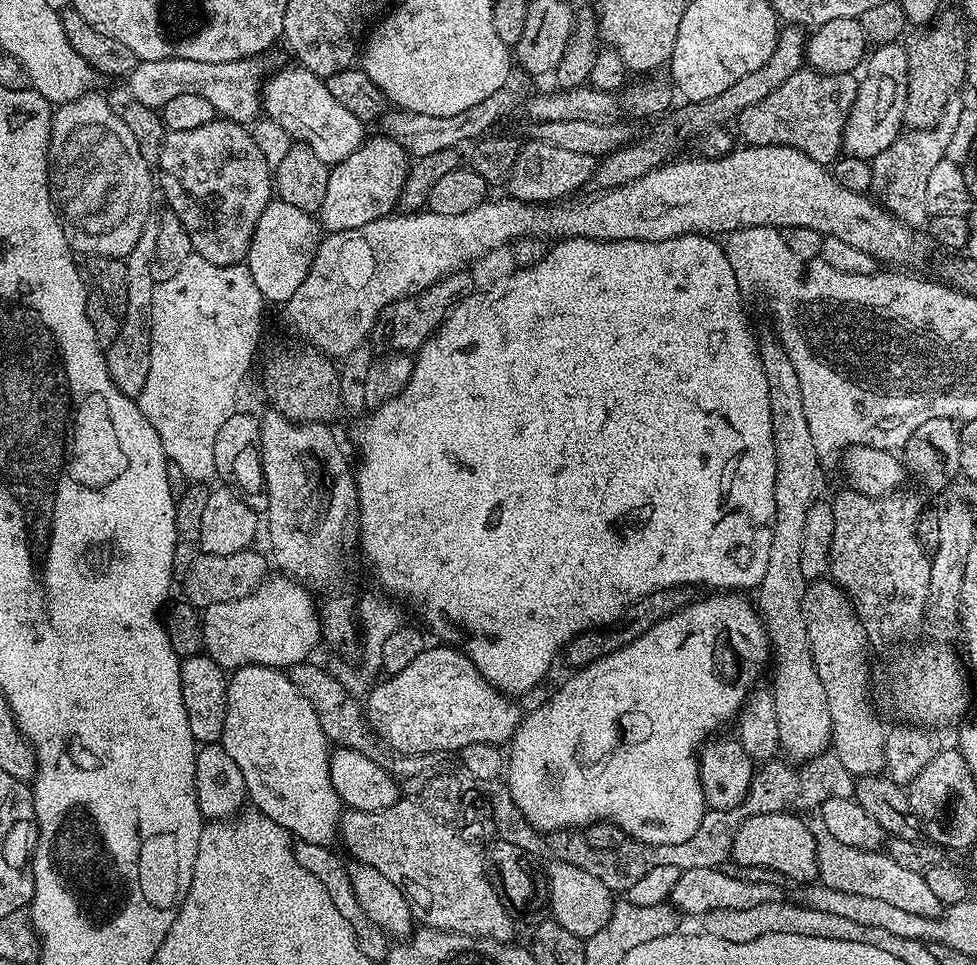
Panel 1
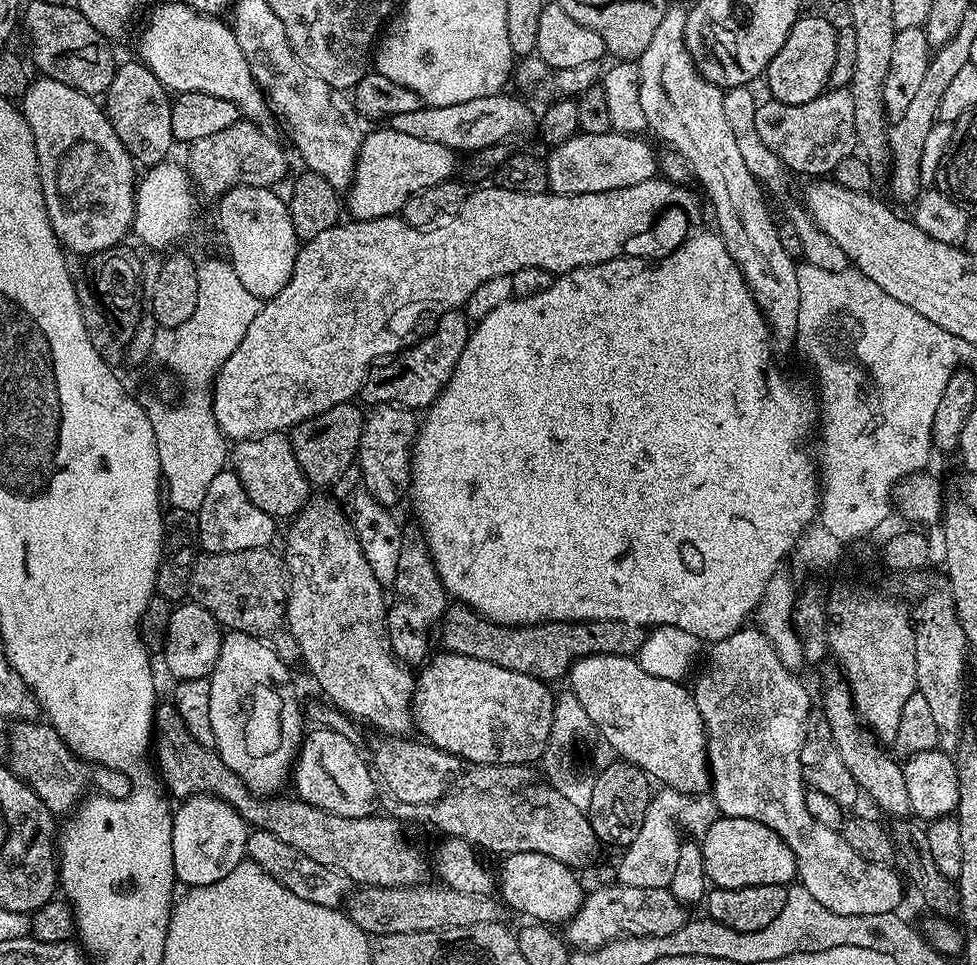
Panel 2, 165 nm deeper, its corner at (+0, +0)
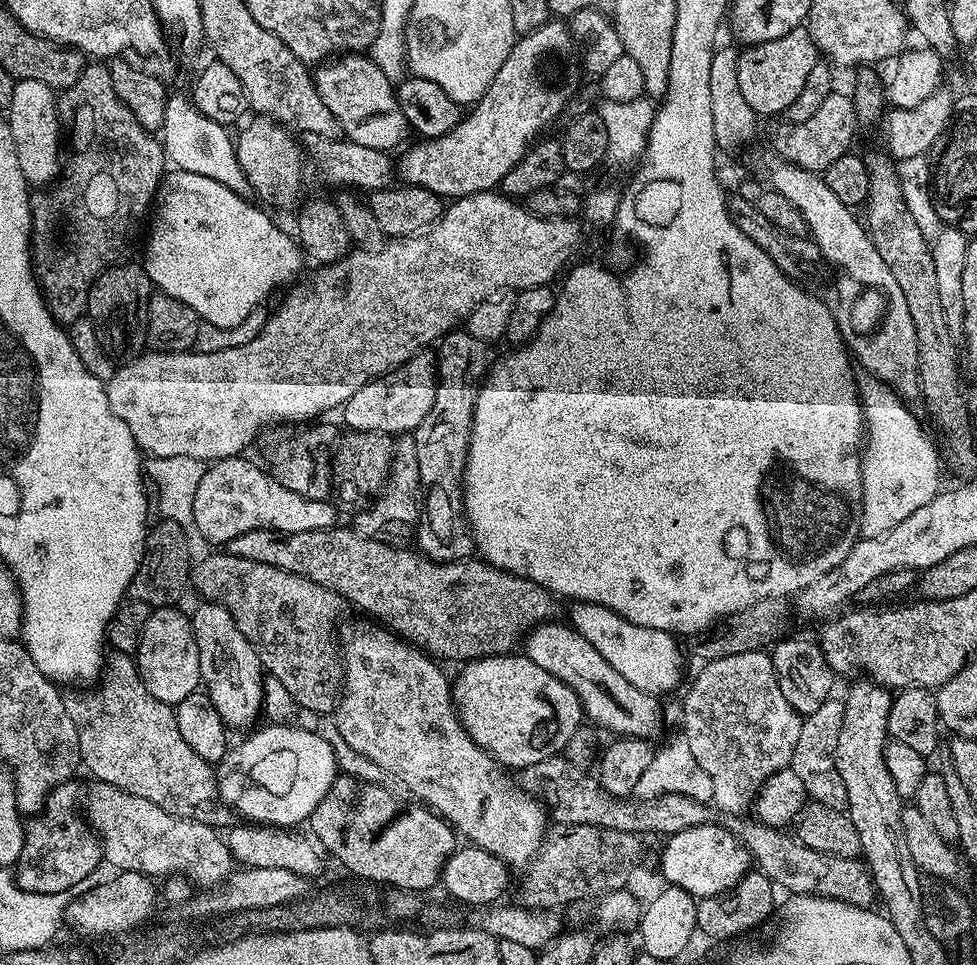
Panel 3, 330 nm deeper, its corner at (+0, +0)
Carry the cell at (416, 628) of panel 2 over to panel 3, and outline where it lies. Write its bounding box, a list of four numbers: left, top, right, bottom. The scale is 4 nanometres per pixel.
[414,330,494,562]

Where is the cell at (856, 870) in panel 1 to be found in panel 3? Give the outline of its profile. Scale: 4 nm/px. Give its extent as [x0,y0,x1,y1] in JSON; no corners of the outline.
[682,651,802,814]

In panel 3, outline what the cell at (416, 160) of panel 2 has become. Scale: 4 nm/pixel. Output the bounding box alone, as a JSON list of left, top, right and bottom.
[398,18,582,198]

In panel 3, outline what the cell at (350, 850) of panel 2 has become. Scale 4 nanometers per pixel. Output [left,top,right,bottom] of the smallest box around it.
[63,652,233,830]

